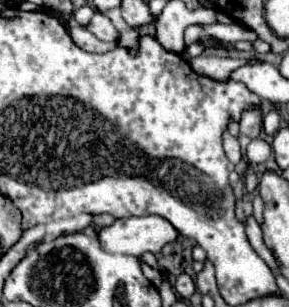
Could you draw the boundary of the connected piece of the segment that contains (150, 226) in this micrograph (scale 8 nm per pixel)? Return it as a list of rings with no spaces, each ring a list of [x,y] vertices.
[[[157,215],[117,219],[111,227],[99,231],[101,249],[135,257],[141,257],[147,251],[159,253],[167,243],[175,241],[175,237],[175,227]]]

